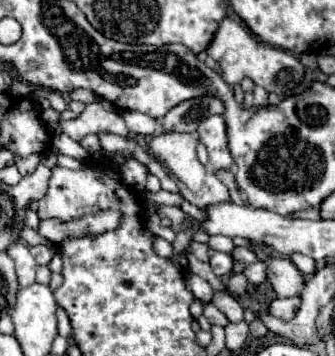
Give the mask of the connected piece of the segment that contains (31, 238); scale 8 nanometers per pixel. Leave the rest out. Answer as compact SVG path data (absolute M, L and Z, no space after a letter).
M25 226L23 228L23 232L21 232L21 240L23 242L27 242L29 246L35 246L35 244L51 244L49 240L45 240L43 236L39 236L35 230L31 230L29 226Z

